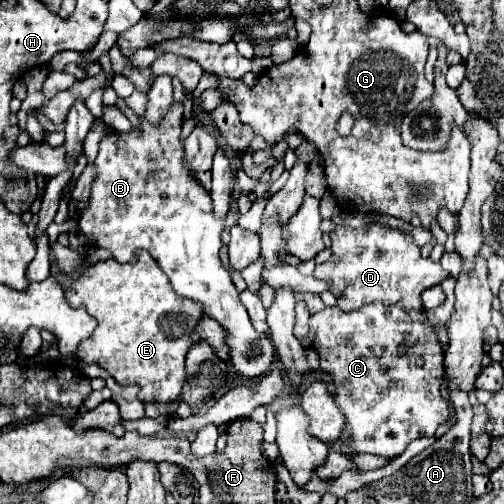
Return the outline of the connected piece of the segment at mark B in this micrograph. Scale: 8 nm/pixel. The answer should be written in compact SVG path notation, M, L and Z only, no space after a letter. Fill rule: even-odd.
M134 89L134 93L126 99L126 105L138 115L140 127L132 127L130 131L110 131L100 141L100 151L94 161L96 167L96 179L92 181L92 197L86 203L86 209L82 211L78 225L88 225L88 229L82 229L82 233L100 249L106 249L112 253L112 257L118 263L132 263L138 255L138 251L148 251L160 265L160 269L168 275L174 291L180 297L188 297L192 301L198 301L204 305L204 313L212 319L216 319L226 329L226 345L230 347L230 359L236 367L236 371L246 379L256 379L262 373L266 373L272 367L274 361L274 345L268 341L264 333L258 333L250 317L246 313L246 307L240 301L240 293L232 283L230 273L224 269L220 261L220 233L224 231L224 219L216 219L212 211L212 199L210 193L200 185L200 181L190 171L190 165L186 161L184 153L184 141L182 141L182 121L184 121L184 107L182 103L172 103L166 115L158 121L158 125L146 121L146 105L148 105L148 93Z

